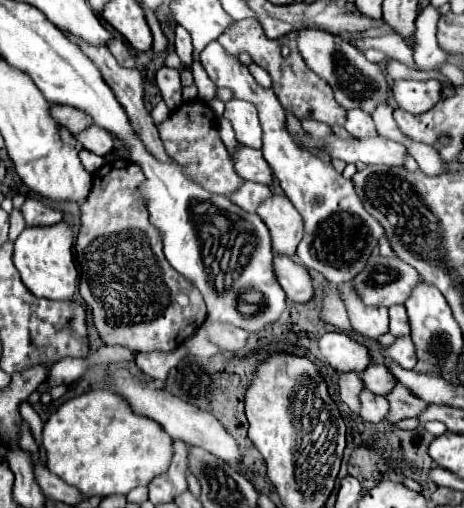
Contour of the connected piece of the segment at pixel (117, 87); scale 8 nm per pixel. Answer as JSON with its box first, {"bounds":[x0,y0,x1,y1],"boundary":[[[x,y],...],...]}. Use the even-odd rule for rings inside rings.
{"bounds":[62,31,170,161],"boundary":[[[62,31],[70,41],[74,41],[74,45],[78,45],[84,53],[88,53],[90,61],[94,61],[94,65],[98,65],[98,71],[102,73],[102,77],[106,77],[106,85],[110,85],[110,89],[114,89],[114,95],[118,97],[120,105],[124,105],[126,115],[130,117],[130,123],[134,125],[134,131],[138,133],[138,137],[142,137],[142,141],[146,141],[146,149],[150,149],[150,153],[154,153],[154,157],[158,157],[158,161],[170,161],[170,157],[164,151],[164,145],[158,137],[158,129],[152,123],[150,113],[144,107],[144,87],[142,87],[142,75],[138,73],[138,69],[124,69],[116,63],[116,59],[112,57],[112,53],[108,49],[98,49],[94,45],[86,45],[86,41],[78,41],[78,37],[74,37],[72,33]]]}

